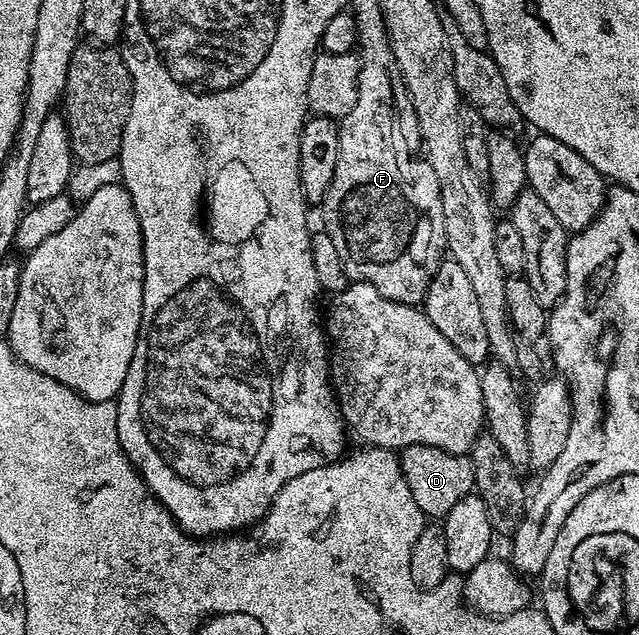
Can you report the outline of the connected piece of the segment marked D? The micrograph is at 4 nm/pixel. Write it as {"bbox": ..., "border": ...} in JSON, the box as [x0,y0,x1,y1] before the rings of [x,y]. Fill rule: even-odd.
{"bbox":[398,443,475,520],"border":[[[415,443],[409,447],[399,448],[398,458],[400,472],[410,489],[410,497],[414,497],[418,509],[429,520],[443,520],[458,501],[473,494],[475,469],[468,455],[455,455],[434,445]]]}

